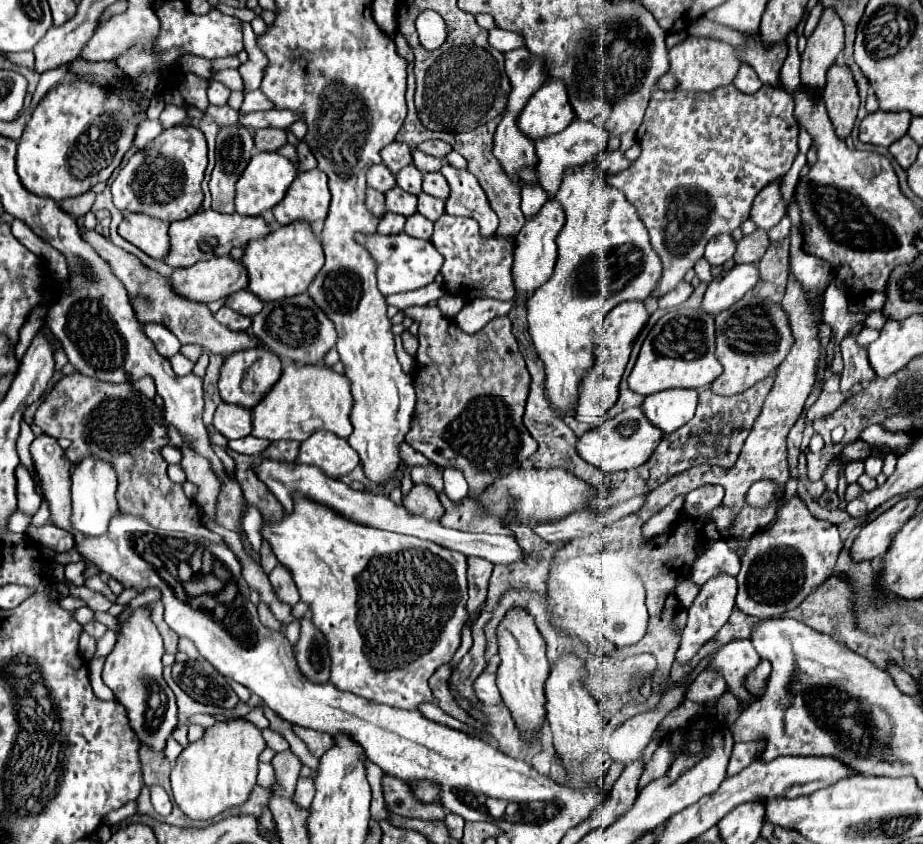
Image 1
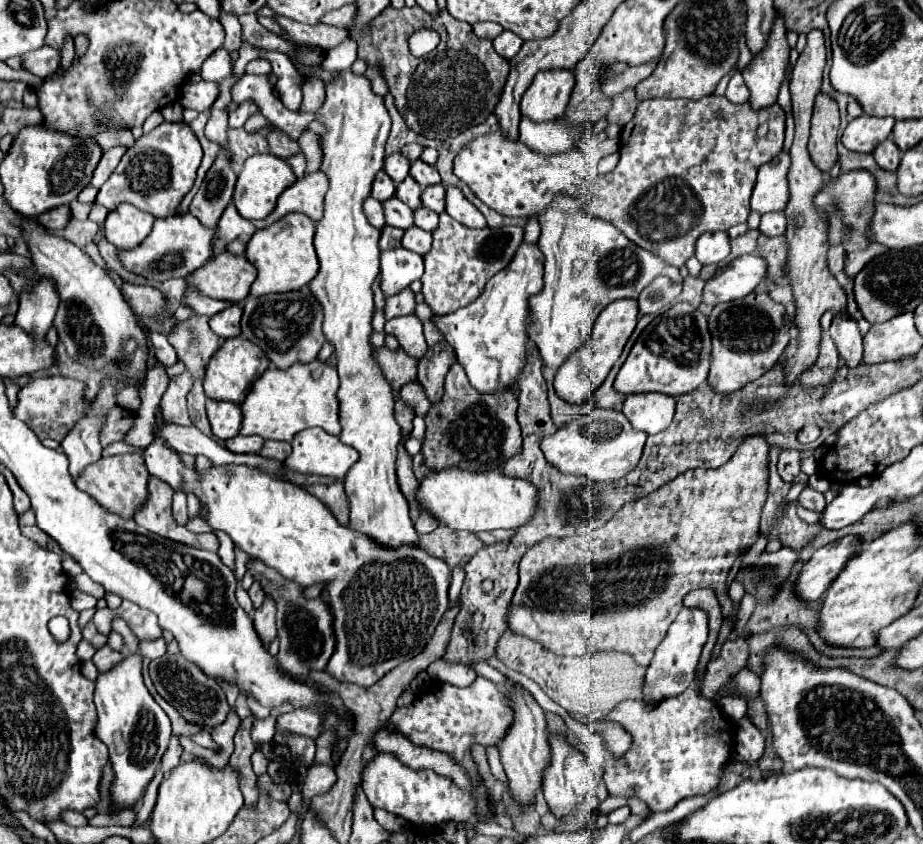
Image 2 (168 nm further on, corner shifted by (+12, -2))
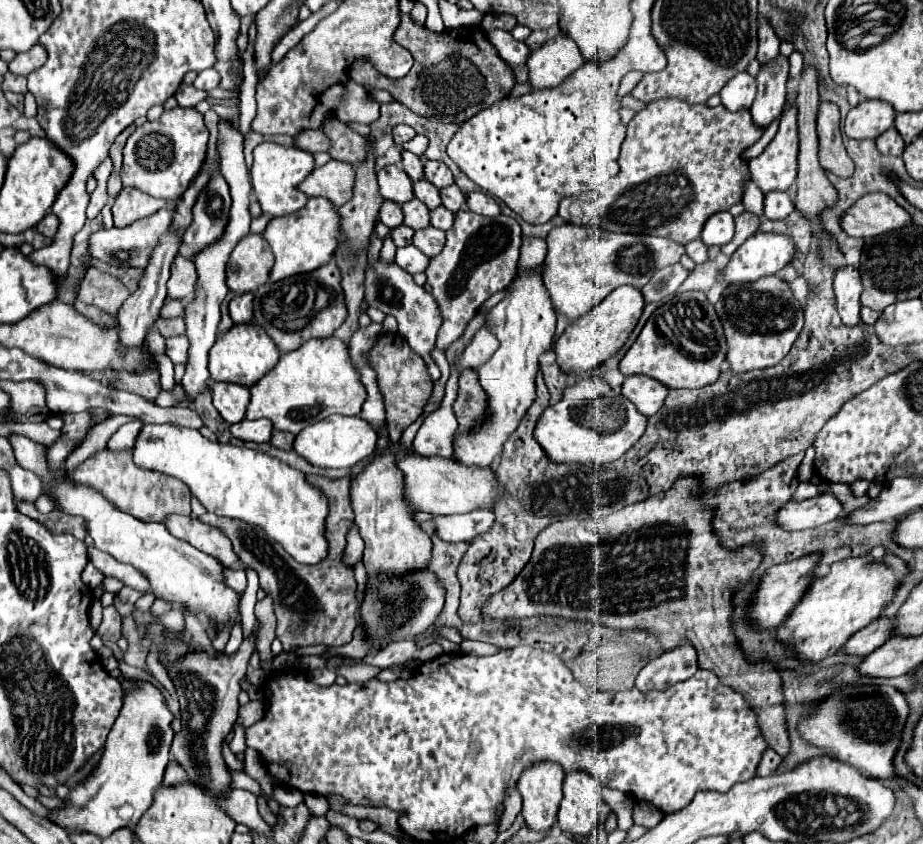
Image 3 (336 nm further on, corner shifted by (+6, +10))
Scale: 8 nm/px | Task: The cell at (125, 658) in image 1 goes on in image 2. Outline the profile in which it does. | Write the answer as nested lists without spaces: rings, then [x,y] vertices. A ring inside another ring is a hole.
[[[128,654],[122,662],[96,678],[94,704],[98,708],[96,736],[108,746],[110,762],[114,768],[112,796],[118,808],[128,808],[138,802],[144,788],[160,766],[160,758],[168,748],[170,718],[156,704],[142,680],[142,656]]]

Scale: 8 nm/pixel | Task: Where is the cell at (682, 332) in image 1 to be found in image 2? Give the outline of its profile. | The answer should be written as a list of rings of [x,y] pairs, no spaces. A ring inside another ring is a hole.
[[[674,304],[642,330],[614,380],[614,388],[622,394],[662,392],[668,396],[680,396],[692,392],[708,378],[710,348],[706,316],[690,304]]]

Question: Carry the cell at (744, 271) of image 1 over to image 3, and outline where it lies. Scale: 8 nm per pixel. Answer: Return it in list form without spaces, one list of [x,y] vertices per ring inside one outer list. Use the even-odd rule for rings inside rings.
[[[758,232],[732,254],[722,274],[726,282],[756,282],[782,270],[792,262],[794,254],[796,246],[792,238],[774,232]]]

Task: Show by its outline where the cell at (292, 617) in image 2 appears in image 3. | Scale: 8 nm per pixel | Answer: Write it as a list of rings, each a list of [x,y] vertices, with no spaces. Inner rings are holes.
[[[308,474],[306,482],[324,492],[330,506],[326,518],[326,534],[324,534],[328,540],[328,556],[326,560],[314,566],[298,564],[294,558],[288,556],[288,552],[276,540],[272,540],[258,526],[250,526],[242,520],[224,518],[210,512],[200,516],[202,522],[222,530],[232,540],[238,558],[258,572],[260,588],[274,600],[274,614],[278,618],[276,638],[282,642],[286,652],[292,648],[312,646],[312,644],[344,646],[352,640],[352,632],[356,628],[358,604],[356,604],[354,570],[342,560],[346,548],[346,532],[354,522],[354,512],[350,504],[350,478],[330,480],[324,476]]]

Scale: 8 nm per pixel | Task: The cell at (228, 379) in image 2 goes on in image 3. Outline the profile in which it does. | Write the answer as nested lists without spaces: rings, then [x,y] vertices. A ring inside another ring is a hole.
[[[256,322],[234,324],[212,346],[208,370],[210,370],[212,380],[234,382],[234,384],[242,384],[242,386],[250,388],[254,382],[258,382],[264,374],[268,374],[276,366],[278,358],[280,358],[280,352],[276,348],[274,340],[266,334],[264,328],[260,328],[260,324],[256,324]]]

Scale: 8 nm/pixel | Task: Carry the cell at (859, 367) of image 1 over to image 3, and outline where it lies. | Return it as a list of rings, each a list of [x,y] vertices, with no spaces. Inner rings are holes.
[[[844,266],[834,272],[834,294],[838,300],[838,312],[846,326],[860,322],[860,294],[862,280],[856,266]]]

